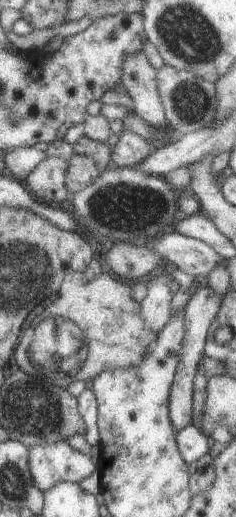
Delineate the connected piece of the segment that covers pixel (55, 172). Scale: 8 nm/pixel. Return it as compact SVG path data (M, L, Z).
M47 156L30 171L23 182L24 186L38 201L50 205L66 205L69 199L63 179L66 167L66 160L58 156Z

